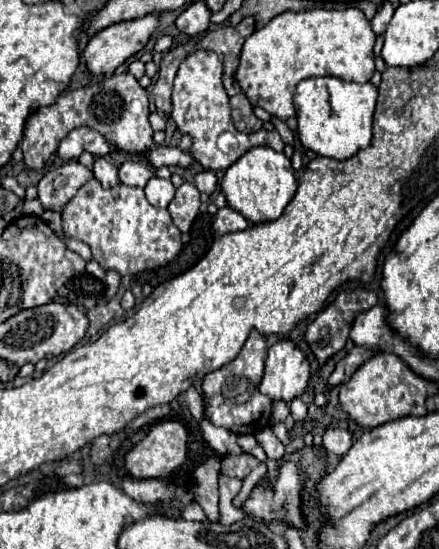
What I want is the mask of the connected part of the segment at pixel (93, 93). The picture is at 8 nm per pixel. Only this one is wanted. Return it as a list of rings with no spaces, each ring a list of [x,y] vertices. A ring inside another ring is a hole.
[[[122,73],[122,75],[112,75],[102,83],[94,83],[76,91],[64,91],[58,95],[58,99],[52,105],[34,109],[26,119],[24,137],[20,141],[24,163],[30,169],[42,169],[50,159],[50,155],[58,149],[60,141],[80,125],[96,129],[114,149],[120,149],[124,153],[140,155],[154,145],[152,139],[154,131],[148,123],[146,89],[142,89],[130,73]]]

